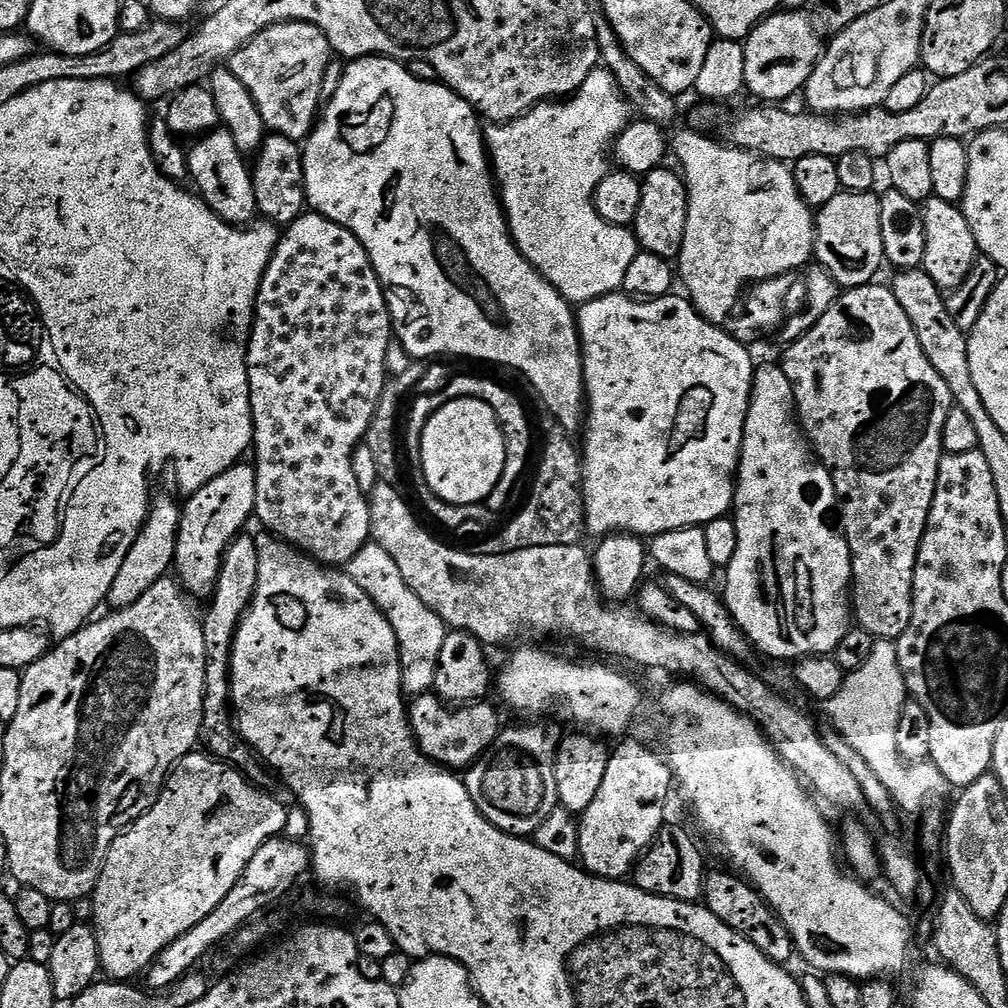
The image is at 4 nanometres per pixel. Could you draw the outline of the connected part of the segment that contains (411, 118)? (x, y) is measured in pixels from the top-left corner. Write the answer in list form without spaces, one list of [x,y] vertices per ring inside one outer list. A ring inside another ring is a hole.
[[[363,56],[360,60],[351,61],[347,67],[348,69],[345,70],[344,77],[340,80],[340,85],[336,88],[336,93],[334,93],[332,97],[330,97],[331,95],[327,97],[326,103],[323,105],[322,111],[319,113],[312,131],[308,133],[307,140],[303,141],[302,144],[302,151],[304,153],[304,189],[308,195],[306,201],[307,207],[311,209],[313,213],[320,213],[326,217],[326,219],[329,219],[330,222],[337,223],[338,226],[352,231],[354,237],[358,238],[358,241],[365,247],[366,254],[369,255],[370,262],[377,272],[377,278],[380,279],[382,288],[388,291],[388,309],[392,315],[395,339],[405,348],[413,361],[428,362],[431,361],[431,356],[469,356],[472,360],[489,360],[492,364],[505,364],[506,367],[513,368],[516,372],[521,372],[521,374],[532,383],[533,390],[544,399],[545,406],[552,411],[552,416],[556,419],[555,423],[559,425],[559,427],[565,428],[569,434],[579,433],[586,420],[586,397],[584,395],[584,358],[580,355],[580,332],[576,329],[576,312],[574,311],[573,305],[568,303],[568,300],[563,294],[559,292],[553,284],[546,282],[546,278],[542,278],[542,274],[538,274],[536,267],[521,254],[518,246],[512,240],[512,235],[508,229],[508,219],[504,216],[504,205],[500,203],[498,189],[490,167],[486,136],[482,128],[480,132],[482,120],[476,109],[473,108],[472,105],[467,104],[457,92],[450,90],[446,85],[437,81],[419,80],[414,74],[408,72],[407,67],[405,67],[401,61],[392,60],[389,56]]]

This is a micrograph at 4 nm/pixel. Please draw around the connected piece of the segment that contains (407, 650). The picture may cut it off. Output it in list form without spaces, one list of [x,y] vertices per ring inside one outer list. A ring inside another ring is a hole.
[[[376,543],[364,544],[362,550],[346,566],[346,571],[355,584],[374,601],[394,630],[399,644],[400,681],[405,695],[415,698],[429,693],[436,683],[436,670],[440,664],[442,644],[448,633],[445,621],[438,617],[438,614],[434,614],[418,594],[410,589],[399,573],[394,558]]]

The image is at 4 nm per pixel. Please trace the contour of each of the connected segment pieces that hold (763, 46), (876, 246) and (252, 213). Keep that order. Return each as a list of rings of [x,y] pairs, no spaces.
[[[777,10],[765,16],[743,41],[745,52],[744,87],[760,102],[788,102],[808,83],[814,66],[820,60],[822,40],[812,25],[811,15],[800,10]]]
[[[841,190],[826,202],[826,206],[818,209],[814,216],[816,222],[816,247],[814,249],[815,263],[820,263],[825,268],[823,271],[836,284],[841,284],[841,289],[861,288],[873,283],[880,272],[880,267],[885,267],[886,259],[882,242],[882,210],[880,209],[880,196],[875,191],[871,192],[846,192]]]
[[[221,126],[213,132],[205,132],[203,136],[195,141],[193,148],[187,149],[188,153],[188,174],[191,183],[196,183],[195,191],[201,200],[208,207],[214,210],[214,214],[218,214],[227,224],[235,224],[237,226],[247,226],[257,219],[256,211],[256,195],[254,194],[254,186],[252,185],[252,174],[250,164],[245,153],[238,150],[238,146],[234,142],[234,138],[229,134],[227,128]]]

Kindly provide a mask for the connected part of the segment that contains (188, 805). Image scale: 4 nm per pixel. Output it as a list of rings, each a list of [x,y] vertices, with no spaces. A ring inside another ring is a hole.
[[[193,750],[177,762],[175,768],[168,773],[168,778],[164,781],[164,786],[160,790],[160,797],[153,802],[149,812],[145,812],[129,827],[123,829],[106,854],[102,874],[96,883],[96,891],[92,893],[90,899],[94,906],[92,924],[96,929],[96,937],[98,938],[100,967],[105,973],[109,972],[107,975],[113,981],[128,982],[133,979],[131,976],[138,975],[140,971],[141,975],[160,959],[160,955],[175,940],[186,934],[194,926],[198,926],[198,922],[205,920],[224,901],[226,894],[230,894],[230,890],[234,890],[234,886],[239,884],[250,858],[254,858],[254,854],[258,854],[258,850],[266,841],[277,839],[283,833],[288,821],[286,804],[283,804],[280,800],[275,800],[270,793],[263,792],[260,786],[249,780],[243,771],[237,770],[233,765],[223,760],[217,760],[211,755],[201,752],[200,750]]]

